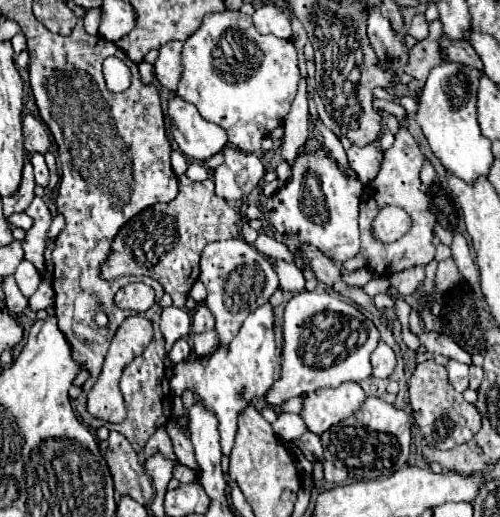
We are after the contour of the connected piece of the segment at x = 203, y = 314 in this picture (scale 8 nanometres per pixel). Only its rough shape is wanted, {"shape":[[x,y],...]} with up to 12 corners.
{"shape":[[202,301],[192,315],[192,331],[214,329],[214,315]]}

